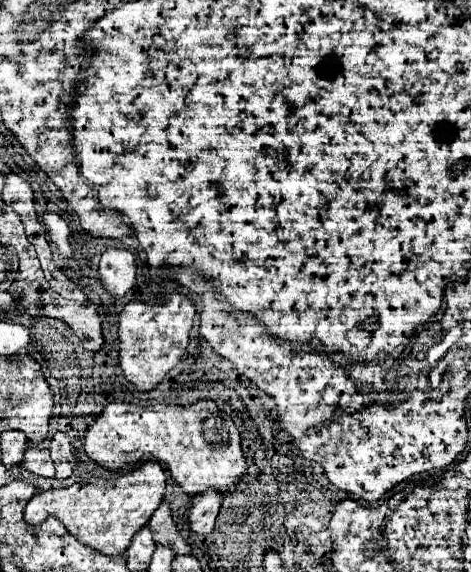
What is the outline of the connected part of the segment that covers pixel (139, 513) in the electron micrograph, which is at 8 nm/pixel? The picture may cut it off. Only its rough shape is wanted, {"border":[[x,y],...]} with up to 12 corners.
{"border":[[149,461],[117,479],[33,495],[29,525],[59,519],[103,555],[121,555],[161,505]]}

